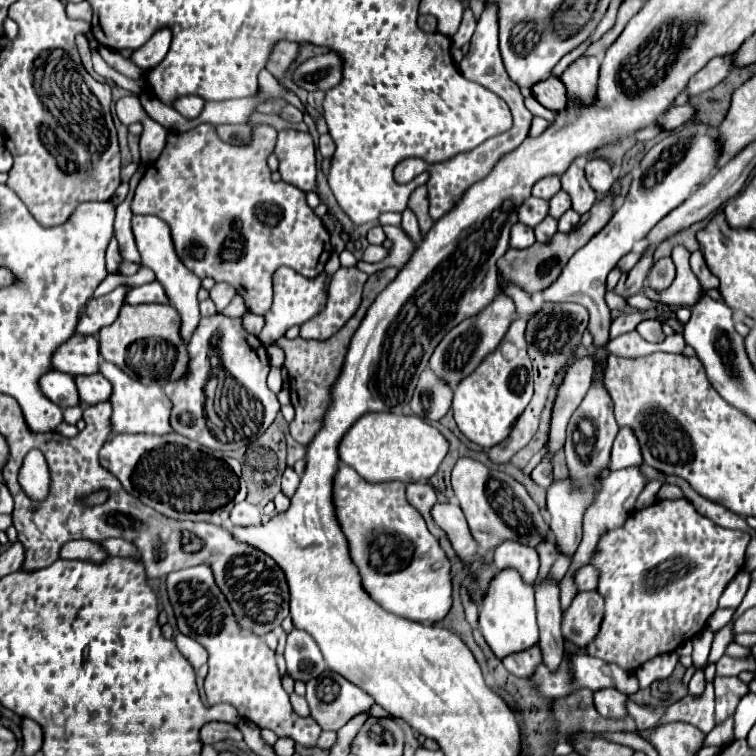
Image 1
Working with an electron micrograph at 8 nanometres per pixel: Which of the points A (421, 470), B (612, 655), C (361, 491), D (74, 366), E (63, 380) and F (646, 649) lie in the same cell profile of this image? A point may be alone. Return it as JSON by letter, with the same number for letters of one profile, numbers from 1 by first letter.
{"A":1,"B":2,"C":3,"D":4,"E":5,"F":2}

